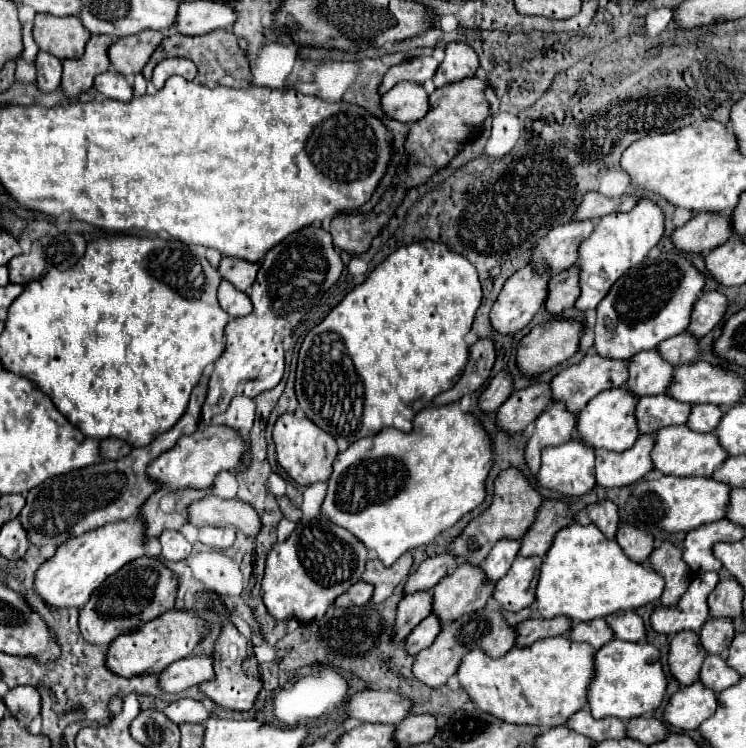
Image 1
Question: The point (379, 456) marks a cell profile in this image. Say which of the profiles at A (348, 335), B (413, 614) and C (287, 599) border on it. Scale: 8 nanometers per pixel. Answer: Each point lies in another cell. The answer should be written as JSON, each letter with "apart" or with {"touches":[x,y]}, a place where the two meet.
{"A":{"touches":[393,428]},"B":"apart","C":{"touches":[348,530]}}

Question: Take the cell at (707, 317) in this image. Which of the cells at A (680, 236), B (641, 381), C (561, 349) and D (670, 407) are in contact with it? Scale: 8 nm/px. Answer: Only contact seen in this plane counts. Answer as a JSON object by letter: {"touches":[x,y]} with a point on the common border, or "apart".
{"A":"apart","B":"apart","C":"apart","D":"apart"}

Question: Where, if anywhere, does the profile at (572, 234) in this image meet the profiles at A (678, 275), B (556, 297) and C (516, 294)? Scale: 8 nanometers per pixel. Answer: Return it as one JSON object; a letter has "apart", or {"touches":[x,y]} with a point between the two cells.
{"A":"apart","B":{"touches":[563,270]},"C":{"touches":[540,270]}}

